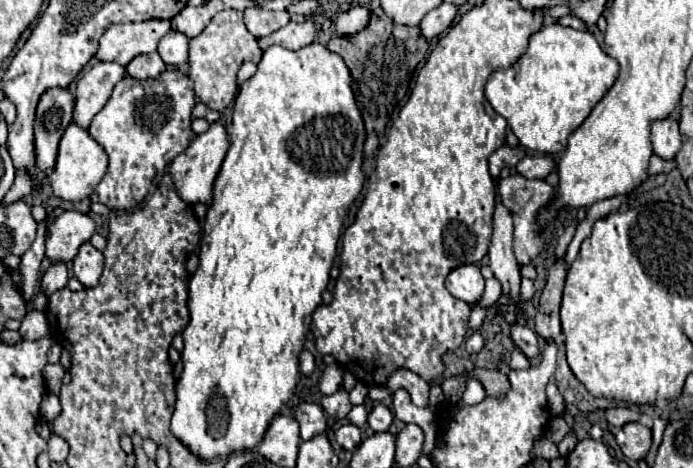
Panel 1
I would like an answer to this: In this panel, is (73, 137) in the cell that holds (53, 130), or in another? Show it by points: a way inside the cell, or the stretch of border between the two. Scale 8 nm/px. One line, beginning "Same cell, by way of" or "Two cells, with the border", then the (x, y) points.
Two cells, with the border (48, 176), (53, 172), (53, 169), (55, 169), (61, 137), (63, 137), (65, 129), (67, 129), (67, 127), (73, 122)

